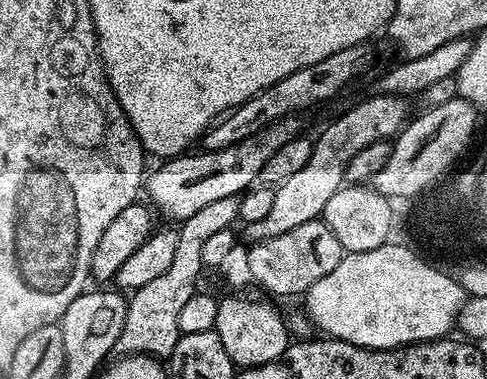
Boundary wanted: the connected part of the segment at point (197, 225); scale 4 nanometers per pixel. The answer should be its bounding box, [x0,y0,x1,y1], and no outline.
[112,197,240,359]

